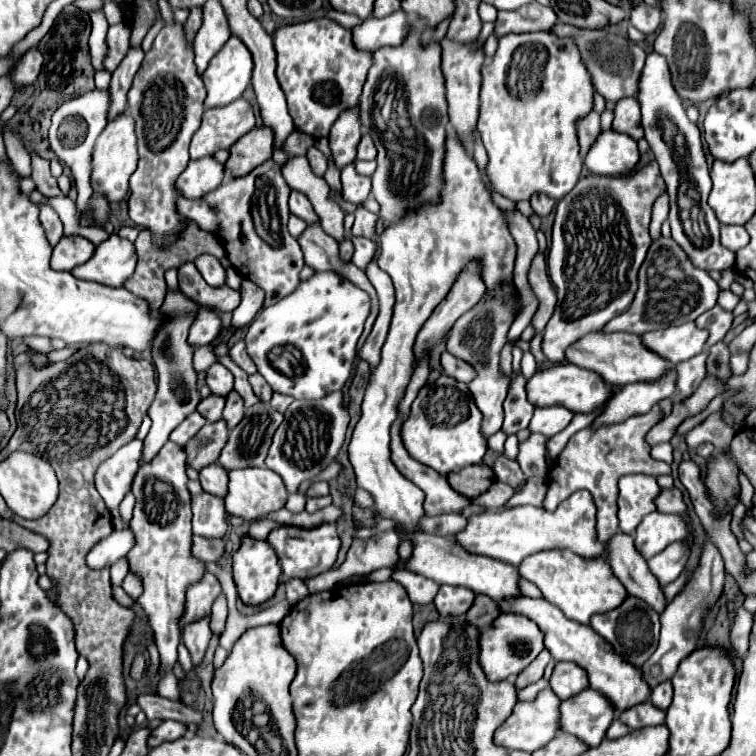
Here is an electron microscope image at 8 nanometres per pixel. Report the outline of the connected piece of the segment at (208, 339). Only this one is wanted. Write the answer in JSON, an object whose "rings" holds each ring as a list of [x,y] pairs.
{"rings":[[[199,306],[199,310],[195,312],[195,318],[193,318],[193,324],[191,324],[189,344],[193,348],[211,346],[213,340],[221,334],[221,330],[223,330],[221,316],[213,308]]]}

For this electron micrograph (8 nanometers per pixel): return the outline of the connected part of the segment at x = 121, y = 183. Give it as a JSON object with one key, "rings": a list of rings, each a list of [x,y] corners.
{"rings":[[[125,110],[117,114],[113,120],[107,122],[105,130],[99,134],[95,152],[93,152],[93,176],[91,184],[99,192],[105,194],[109,204],[117,204],[125,198],[129,190],[129,176],[137,168],[137,136],[135,136],[135,122],[131,118],[131,112]]]}

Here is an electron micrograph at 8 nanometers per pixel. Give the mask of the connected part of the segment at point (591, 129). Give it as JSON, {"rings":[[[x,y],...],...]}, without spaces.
{"rings":[[[591,112],[585,120],[581,120],[581,124],[577,124],[577,136],[579,136],[579,146],[581,146],[581,156],[585,158],[589,148],[593,146],[593,142],[597,140],[597,136],[601,134],[601,126],[599,126],[599,114]]]}

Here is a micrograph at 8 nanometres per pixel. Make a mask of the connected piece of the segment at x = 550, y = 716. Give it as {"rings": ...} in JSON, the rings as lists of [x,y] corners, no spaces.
{"rings":[[[545,688],[537,694],[531,702],[517,702],[513,708],[513,714],[495,730],[493,742],[497,746],[503,746],[507,750],[523,750],[523,752],[535,752],[537,748],[543,748],[549,740],[553,740],[553,734],[557,734],[557,696],[551,688]]]}

